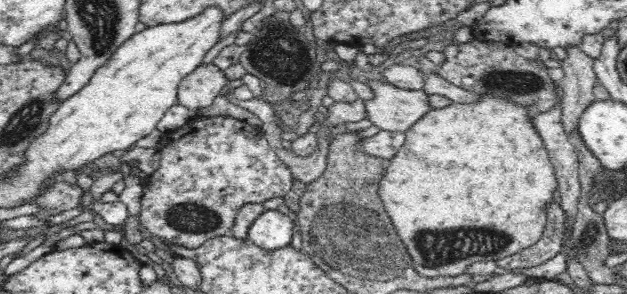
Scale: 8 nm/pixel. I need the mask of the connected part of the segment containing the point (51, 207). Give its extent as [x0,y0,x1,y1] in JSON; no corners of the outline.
[30,178,83,222]

